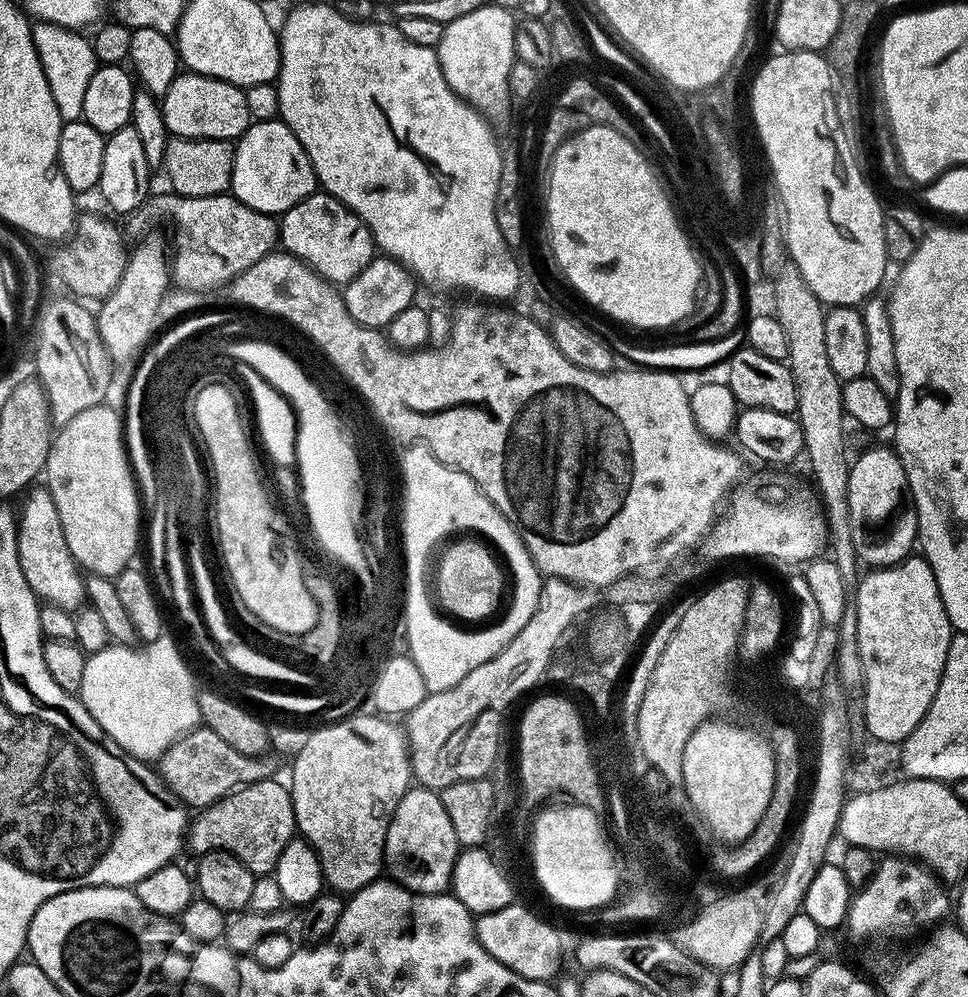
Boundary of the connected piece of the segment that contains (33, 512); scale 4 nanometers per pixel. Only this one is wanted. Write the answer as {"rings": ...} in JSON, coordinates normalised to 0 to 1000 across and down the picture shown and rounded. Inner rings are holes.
{"rings":[[[32,488],[26,494],[23,510],[19,512],[18,544],[23,576],[27,576],[30,588],[33,589],[33,593],[37,595],[42,603],[49,604],[51,607],[70,608],[73,602],[79,602],[82,598],[83,600],[85,598],[85,578],[79,575],[81,567],[73,558],[70,546],[68,546],[59,510],[53,495],[49,488],[37,488]]]}

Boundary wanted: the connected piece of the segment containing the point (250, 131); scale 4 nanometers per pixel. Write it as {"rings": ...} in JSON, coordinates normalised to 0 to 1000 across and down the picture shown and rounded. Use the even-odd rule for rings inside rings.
{"rings":[[[286,118],[257,124],[247,140],[243,141],[242,147],[244,153],[238,193],[258,207],[258,211],[288,218],[327,192],[326,176],[320,158],[316,150],[312,150],[312,142],[304,138],[292,120]]]}

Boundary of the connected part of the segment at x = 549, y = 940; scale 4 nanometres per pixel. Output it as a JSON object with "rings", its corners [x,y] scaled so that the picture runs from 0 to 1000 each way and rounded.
{"rings":[[[530,905],[512,915],[493,918],[490,926],[494,945],[514,965],[519,965],[519,969],[544,983],[573,984],[579,975],[579,939],[548,912]]]}

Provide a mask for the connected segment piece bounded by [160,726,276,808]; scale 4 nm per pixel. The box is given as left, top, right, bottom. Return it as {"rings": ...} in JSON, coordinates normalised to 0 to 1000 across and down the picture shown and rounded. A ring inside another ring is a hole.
{"rings":[[[209,728],[183,742],[166,759],[165,768],[179,792],[190,800],[189,805],[208,810],[215,809],[247,788],[280,781],[284,777],[285,764],[277,757],[252,757],[221,733]]]}

